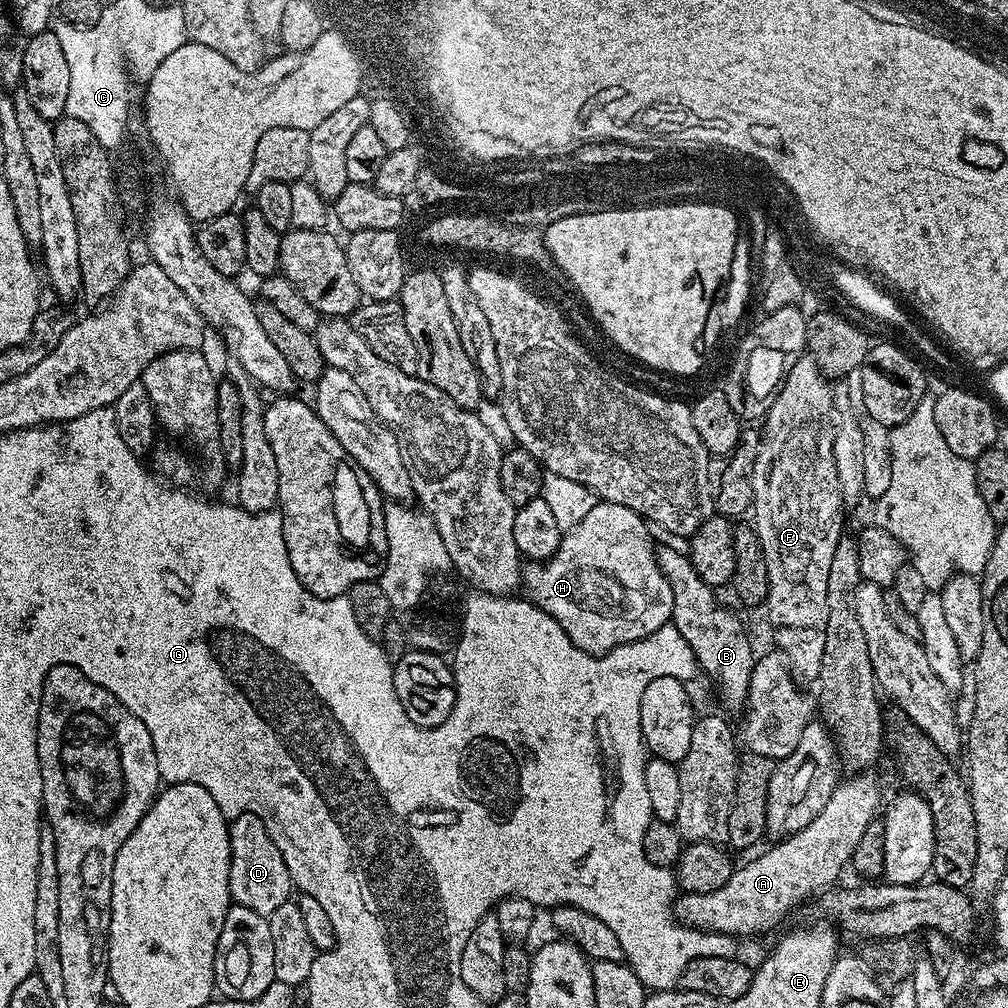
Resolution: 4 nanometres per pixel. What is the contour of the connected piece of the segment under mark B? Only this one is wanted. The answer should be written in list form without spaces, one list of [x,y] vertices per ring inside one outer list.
[[[664,544],[655,549],[658,570],[670,582],[670,590],[674,594],[672,607],[672,623],[694,650],[694,658],[699,671],[704,672],[716,683],[716,692],[720,700],[730,711],[739,713],[748,697],[750,674],[754,663],[752,644],[740,625],[740,620],[728,608],[723,608],[716,601],[717,593],[702,578],[698,578],[698,570],[694,570],[691,560],[683,551]]]

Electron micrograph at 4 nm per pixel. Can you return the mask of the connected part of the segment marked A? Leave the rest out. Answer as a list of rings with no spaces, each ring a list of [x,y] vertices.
[[[852,774],[849,780],[841,779],[830,800],[823,807],[818,818],[805,829],[792,836],[776,842],[769,852],[761,854],[757,860],[748,860],[744,865],[733,867],[730,882],[719,890],[710,890],[710,894],[677,895],[674,901],[674,915],[679,923],[690,928],[701,928],[704,932],[723,932],[725,936],[741,938],[766,932],[774,927],[791,908],[796,908],[807,896],[815,897],[837,883],[843,868],[847,869],[852,862],[852,855],[862,838],[866,826],[877,819],[876,807],[880,804],[880,788],[872,774]]]

